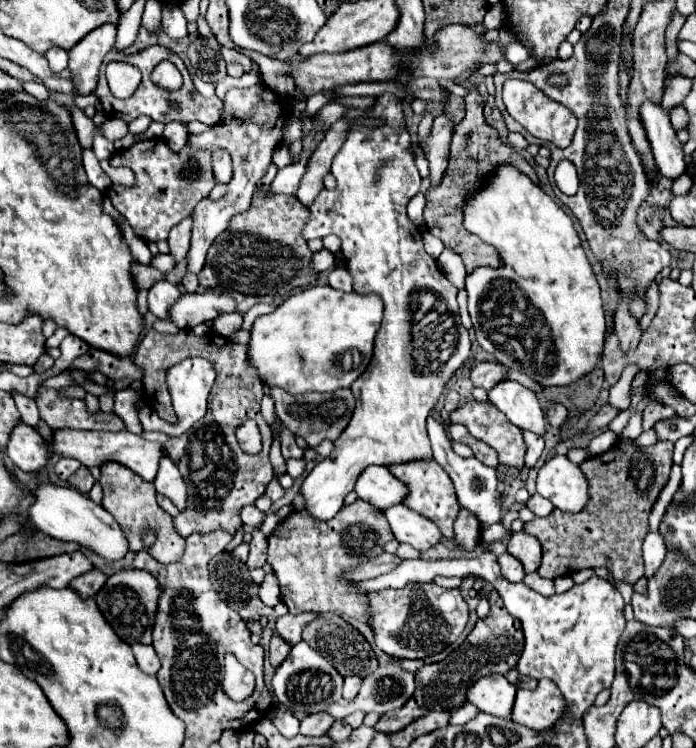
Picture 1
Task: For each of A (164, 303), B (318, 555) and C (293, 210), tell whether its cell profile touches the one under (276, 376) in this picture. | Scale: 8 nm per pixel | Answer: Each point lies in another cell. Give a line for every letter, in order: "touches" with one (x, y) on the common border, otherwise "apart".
A: apart
B: apart
C: touches (296, 290)

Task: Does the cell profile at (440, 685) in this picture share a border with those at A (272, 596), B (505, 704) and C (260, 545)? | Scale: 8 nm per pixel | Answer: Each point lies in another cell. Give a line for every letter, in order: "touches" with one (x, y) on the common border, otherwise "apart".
A: apart
B: touches (479, 679)
C: apart

